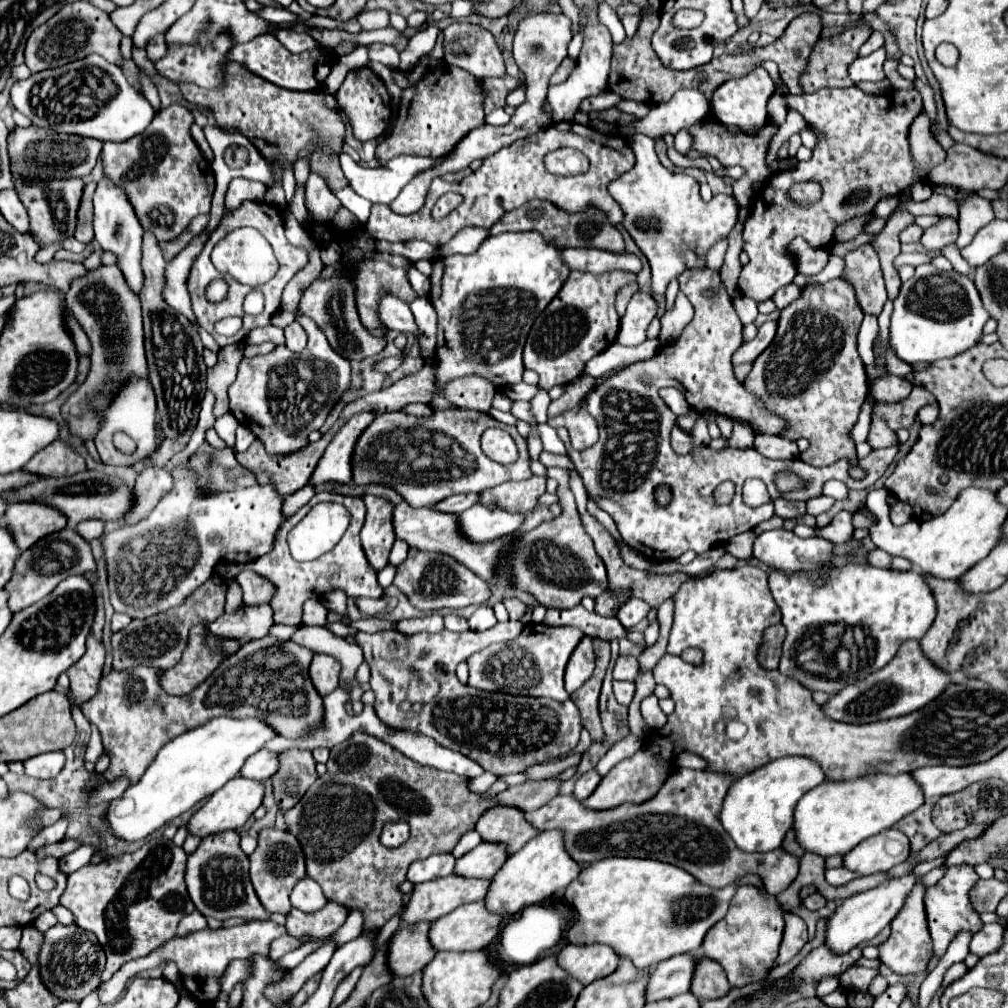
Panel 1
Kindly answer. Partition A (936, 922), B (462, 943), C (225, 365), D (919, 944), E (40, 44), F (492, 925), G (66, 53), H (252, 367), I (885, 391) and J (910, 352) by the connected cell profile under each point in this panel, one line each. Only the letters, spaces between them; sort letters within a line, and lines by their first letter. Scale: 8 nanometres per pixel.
A
B F
C
D
E G
H
I
J

